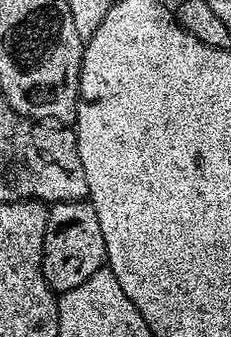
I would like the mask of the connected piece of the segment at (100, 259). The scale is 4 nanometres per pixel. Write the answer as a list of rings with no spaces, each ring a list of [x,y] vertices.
[[[53,201],[48,205],[46,235],[44,236],[44,258],[42,271],[53,291],[63,295],[78,283],[86,283],[94,271],[105,268],[106,243],[102,239],[102,227],[91,201]]]

